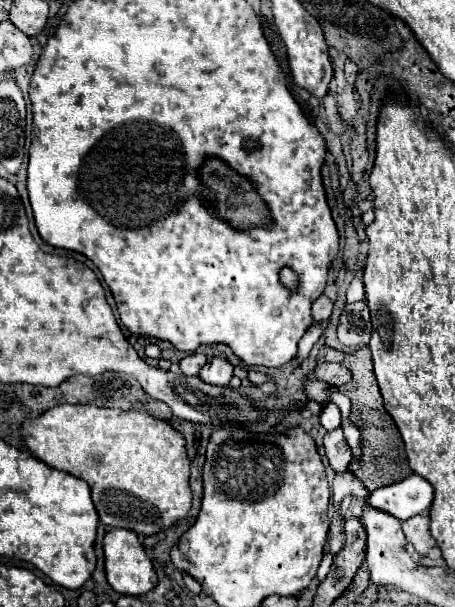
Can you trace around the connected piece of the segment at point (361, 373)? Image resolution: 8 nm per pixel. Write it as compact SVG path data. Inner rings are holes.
M364 346L364 348L360 348L352 354L344 354L344 352L326 348L324 356L326 356L326 362L342 362L352 372L352 380L338 386L338 392L346 394L350 398L350 402L352 402L350 422L360 430L362 456L350 460L350 470L364 482L368 492L374 492L376 488L382 488L382 486L402 482L404 478L408 478L412 474L412 470L410 470L408 460L406 460L402 436L400 436L394 420L390 418L390 414L382 406L382 396L380 396L380 390L378 390L378 384L376 384L376 378L374 378L370 348Z

